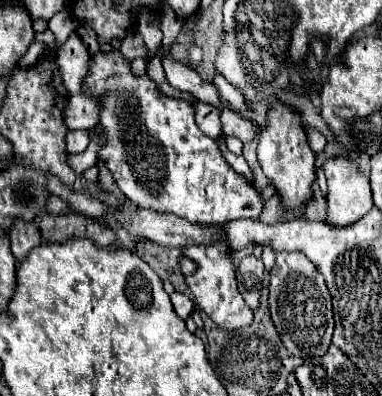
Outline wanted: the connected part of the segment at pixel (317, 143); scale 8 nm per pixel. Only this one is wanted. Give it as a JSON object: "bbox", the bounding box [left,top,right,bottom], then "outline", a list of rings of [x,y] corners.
{"bbox":[306,129,326,155],"outline":[[[306,129],[306,135],[308,135],[308,145],[312,147],[312,151],[318,155],[322,149],[324,149],[324,145],[326,145],[326,139],[324,139],[324,135],[320,133],[320,131],[316,131],[316,129]]]}

